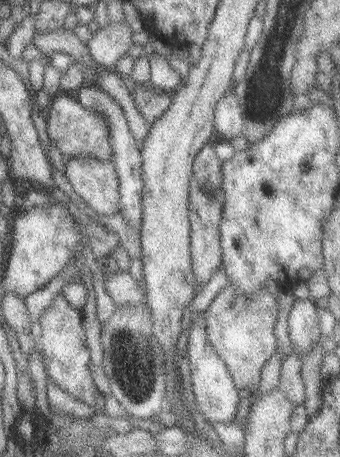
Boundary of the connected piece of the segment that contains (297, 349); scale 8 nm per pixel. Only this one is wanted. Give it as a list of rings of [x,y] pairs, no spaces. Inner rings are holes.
[[[308,298],[291,303],[286,323],[292,352],[298,357],[317,346],[320,333],[314,305]]]

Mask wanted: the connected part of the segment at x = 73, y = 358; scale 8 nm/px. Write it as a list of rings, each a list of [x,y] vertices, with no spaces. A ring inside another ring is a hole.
[[[60,292],[55,294],[38,319],[41,329],[39,349],[45,363],[45,374],[53,384],[77,402],[91,408],[93,414],[99,415],[103,414],[104,397],[94,386],[87,369],[89,353],[85,347],[85,335],[81,327],[82,314],[79,311],[80,309],[71,308]]]

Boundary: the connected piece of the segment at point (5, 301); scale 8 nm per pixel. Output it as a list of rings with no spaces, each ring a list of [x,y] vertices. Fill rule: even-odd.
[[[3,294],[1,311],[5,324],[14,332],[20,349],[28,357],[38,346],[29,333],[29,317],[23,300],[15,295]]]

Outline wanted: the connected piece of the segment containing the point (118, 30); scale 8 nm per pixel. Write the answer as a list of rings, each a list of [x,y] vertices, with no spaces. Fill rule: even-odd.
[[[124,20],[117,24],[105,24],[91,33],[85,47],[90,58],[101,68],[113,68],[132,46],[131,31]]]

